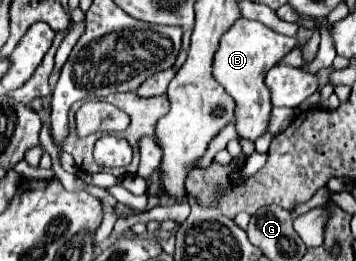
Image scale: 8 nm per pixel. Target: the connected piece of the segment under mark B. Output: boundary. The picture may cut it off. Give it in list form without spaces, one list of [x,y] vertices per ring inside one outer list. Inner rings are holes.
[[[239,17],[221,37],[219,49],[213,59],[213,77],[225,87],[225,91],[235,99],[235,121],[237,121],[237,133],[239,137],[255,141],[259,135],[267,131],[271,101],[269,91],[263,83],[265,73],[283,57],[287,55],[298,43],[296,36],[286,36],[273,31],[269,27],[251,21],[245,17]]]

